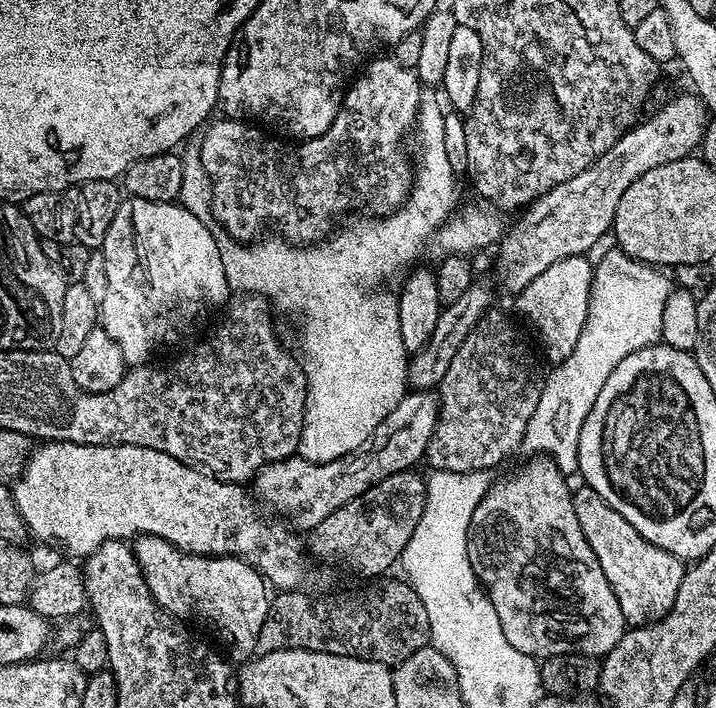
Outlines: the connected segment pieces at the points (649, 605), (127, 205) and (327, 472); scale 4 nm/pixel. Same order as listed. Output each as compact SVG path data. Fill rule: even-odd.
M588 488L575 489L572 506L582 526L582 534L586 542L590 542L590 550L594 550L598 566L602 574L606 574L610 590L614 590L614 598L618 598L625 621L639 626L662 619L675 602L679 582L685 574L681 561L671 552L657 548L642 538L642 534L638 534L638 530L634 530L634 526L626 522L626 518L622 518L611 503L603 500L598 493Z
M134 196L121 199L114 220L110 222L102 241L106 298L98 305L98 324L118 344L125 365L145 363L155 348L186 335L199 322L198 314L218 307L230 295L220 257L220 245L200 219L197 213L180 202L144 201Z
M409 391L402 398L402 402L398 402L398 406L394 406L394 410L390 410L390 414L378 426L378 430L374 430L372 437L362 445L359 452L351 452L342 458L331 460L325 464L312 464L308 460L299 458L289 458L268 464L267 467L261 468L254 477L257 492L255 492L255 495L261 501L264 499L268 504L277 504L285 512L281 513L285 517L291 518L294 524L294 519L296 519L298 527L305 528L305 530L316 528L326 518L330 518L330 514L334 514L334 510L346 506L351 500L356 500L363 492L368 491L373 484L382 482L387 476L392 476L396 472L407 472L415 469L416 463L425 459L428 443L434 434L436 420L439 416L440 398L435 391Z

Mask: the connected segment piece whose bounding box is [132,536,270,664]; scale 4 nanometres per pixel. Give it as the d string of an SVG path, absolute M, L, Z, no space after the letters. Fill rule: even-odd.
M139 536L132 544L133 554L146 578L147 588L160 608L180 620L200 620L208 624L219 638L230 644L229 657L238 664L245 663L254 655L258 632L266 620L270 592L264 579L252 564L234 556L196 556L174 547L157 536Z

